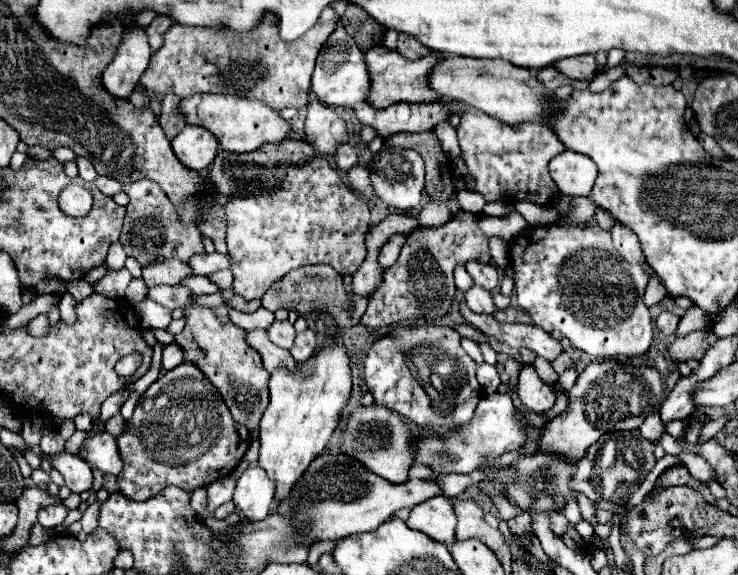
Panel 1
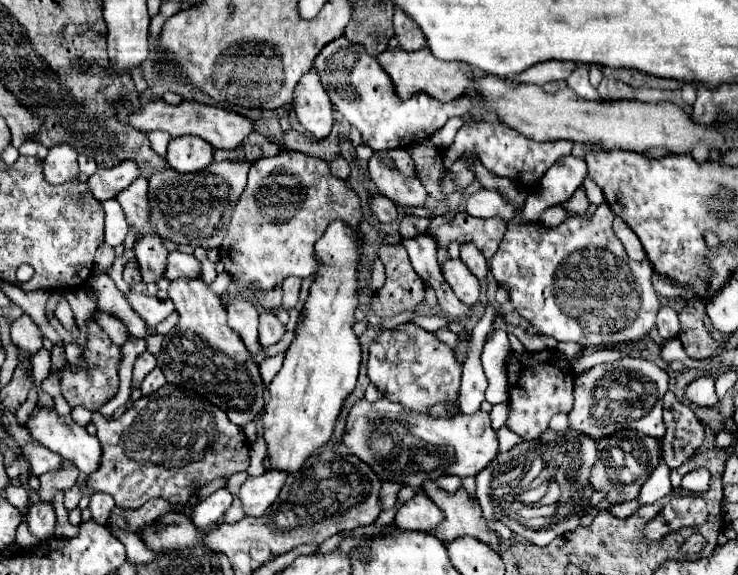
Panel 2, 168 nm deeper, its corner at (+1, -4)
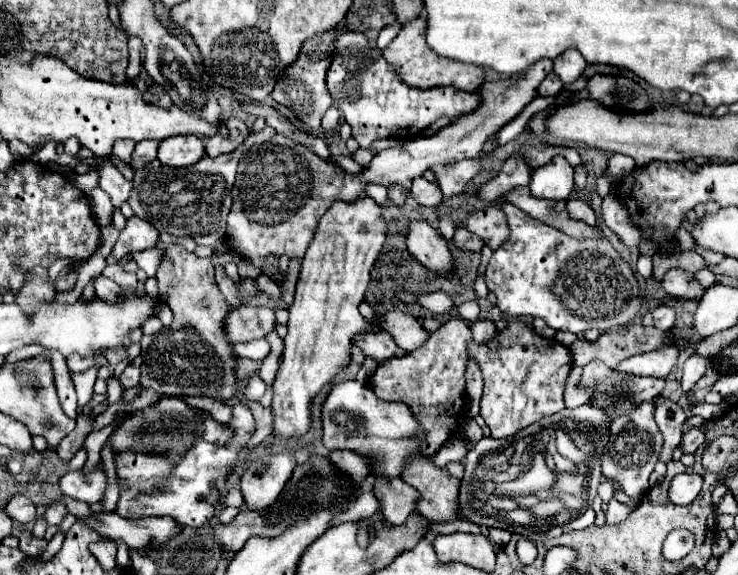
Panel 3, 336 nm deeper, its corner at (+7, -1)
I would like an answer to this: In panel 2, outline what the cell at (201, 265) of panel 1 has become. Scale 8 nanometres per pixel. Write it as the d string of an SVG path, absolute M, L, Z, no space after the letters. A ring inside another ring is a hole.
M171 252L167 258L165 278L177 280L177 278L191 278L191 276L201 276L201 262L193 254Z

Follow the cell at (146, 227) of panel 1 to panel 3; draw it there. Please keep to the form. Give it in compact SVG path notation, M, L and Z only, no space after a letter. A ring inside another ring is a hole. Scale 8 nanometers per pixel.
M97 157L95 171L99 173L99 187L109 193L115 207L121 207L129 199L129 193L133 189L131 181L121 175L121 171L109 161L109 157Z

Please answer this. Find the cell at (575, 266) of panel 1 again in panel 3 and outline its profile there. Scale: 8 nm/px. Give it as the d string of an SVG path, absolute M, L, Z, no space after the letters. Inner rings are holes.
M503 203L501 209L507 215L511 237L499 249L493 251L493 257L485 271L485 281L489 291L497 295L497 307L511 317L541 317L545 323L557 331L571 331L577 337L587 329L611 329L617 325L625 325L633 321L641 309L639 285L631 267L621 259L621 255L613 249L607 237L577 241L559 229L545 225L511 203Z

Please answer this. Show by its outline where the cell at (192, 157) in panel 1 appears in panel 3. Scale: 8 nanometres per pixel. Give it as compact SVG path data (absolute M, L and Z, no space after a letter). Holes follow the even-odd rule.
M169 137L161 141L157 159L167 167L189 167L205 155L205 143L199 137Z

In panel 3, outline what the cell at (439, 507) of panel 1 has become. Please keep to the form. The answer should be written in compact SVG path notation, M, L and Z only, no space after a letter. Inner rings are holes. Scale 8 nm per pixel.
M375 477L373 493L385 521L391 525L401 525L417 509L417 489L401 477Z

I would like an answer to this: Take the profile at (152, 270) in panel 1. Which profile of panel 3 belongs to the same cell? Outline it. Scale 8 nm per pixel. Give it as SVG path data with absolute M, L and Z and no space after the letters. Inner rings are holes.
M129 217L125 227L121 229L121 235L111 255L107 257L107 263L117 263L127 253L155 247L157 241L159 241L159 231L153 229L153 225L149 225L147 221L141 221L139 217Z

